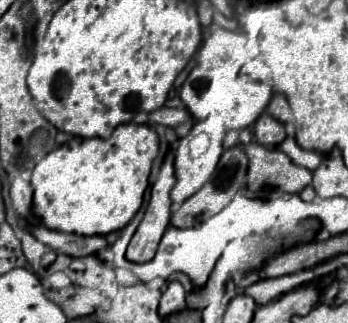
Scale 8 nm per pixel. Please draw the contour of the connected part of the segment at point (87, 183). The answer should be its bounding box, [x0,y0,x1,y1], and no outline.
[32,124,160,234]

